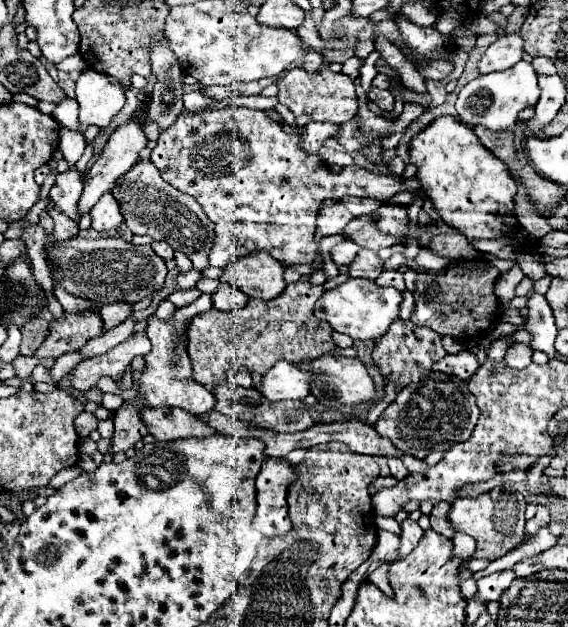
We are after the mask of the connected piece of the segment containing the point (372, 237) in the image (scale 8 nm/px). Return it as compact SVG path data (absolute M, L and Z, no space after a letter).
M360 216L360 218L354 218L354 220L342 230L342 234L346 234L348 238L352 238L354 242L360 242L362 248L370 248L370 250L376 250L376 252L382 250L382 248L390 248L390 246L400 244L398 238L392 238L392 236L382 234L382 232L378 232L378 230L368 230L370 226L374 226L374 224L370 222L370 218Z

